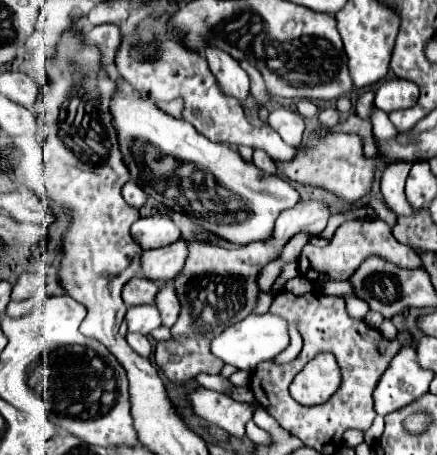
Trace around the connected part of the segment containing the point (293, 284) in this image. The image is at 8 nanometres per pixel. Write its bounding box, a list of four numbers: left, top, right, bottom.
[284,274,313,295]

